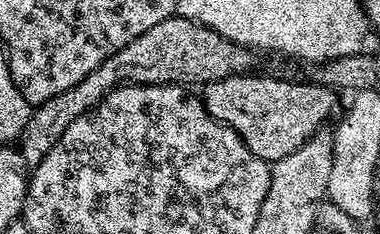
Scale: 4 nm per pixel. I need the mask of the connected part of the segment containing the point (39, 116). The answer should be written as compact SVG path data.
M171 17L160 21L160 25L152 25L148 33L136 37L136 41L132 41L113 58L102 63L80 85L37 104L26 117L26 124L20 136L20 157L28 157L25 164L27 168L32 169L40 165L48 149L52 149L52 145L56 145L60 137L64 137L64 129L68 129L68 125L76 121L76 117L93 110L107 92L113 90L119 81L125 80L122 79L125 75L131 74L131 78L142 78L148 83L205 85L226 79L229 75L243 74L250 63L250 55L246 51L249 50L243 44L226 39L213 28L193 19Z

